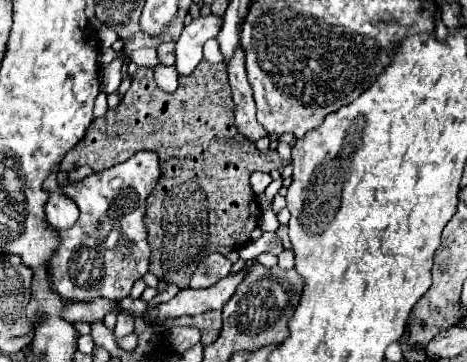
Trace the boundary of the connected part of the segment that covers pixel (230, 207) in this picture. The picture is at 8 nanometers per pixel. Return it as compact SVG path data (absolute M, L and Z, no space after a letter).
M199 62L199 66L193 70L191 76L179 76L179 88L173 94L167 94L157 88L153 80L153 68L139 68L121 104L115 110L109 110L105 116L93 120L83 140L73 150L69 150L65 160L59 164L59 172L69 172L81 164L91 166L93 172L101 172L105 168L129 160L129 156L139 150L157 152L163 166L161 180L147 198L145 226L149 232L149 246L151 246L149 272L153 272L165 284L189 288L189 280L197 270L201 258L205 258L211 252L227 256L231 250L239 250L243 244L249 242L251 232L261 218L255 192L251 190L249 184L249 176L253 172L249 156L279 156L279 154L275 150L269 150L265 154L259 152L255 142L247 140L237 132L233 124L233 98L229 92L227 66L223 62L219 64Z

